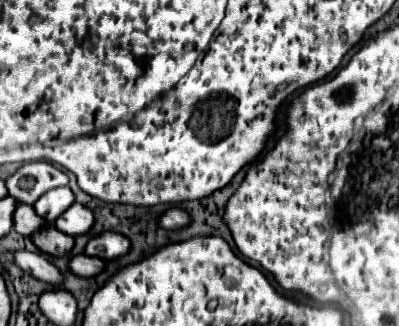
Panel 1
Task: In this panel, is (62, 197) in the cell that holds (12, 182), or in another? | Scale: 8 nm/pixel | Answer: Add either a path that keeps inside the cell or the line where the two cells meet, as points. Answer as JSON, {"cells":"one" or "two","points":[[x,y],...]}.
{"cells":"two","points":[[33,206],[48,191],[68,186]]}

